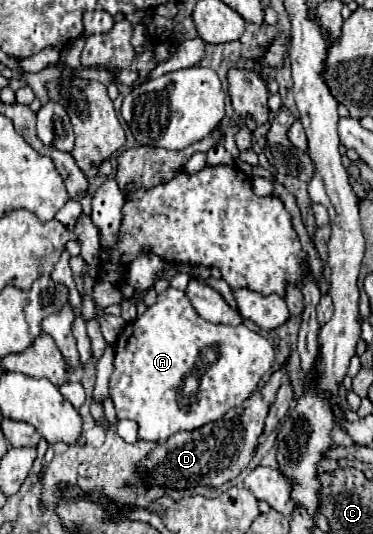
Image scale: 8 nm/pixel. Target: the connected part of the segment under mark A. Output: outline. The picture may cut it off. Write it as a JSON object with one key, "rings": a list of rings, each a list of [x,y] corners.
{"rings":[[[166,289],[158,295],[156,303],[152,307],[148,307],[144,311],[142,317],[138,317],[134,323],[128,325],[128,329],[122,331],[122,335],[116,339],[116,355],[114,355],[114,373],[110,377],[110,397],[114,401],[114,407],[116,407],[116,415],[118,419],[134,419],[138,425],[140,425],[140,431],[138,431],[138,439],[146,439],[146,441],[156,441],[156,443],[164,443],[170,435],[178,433],[178,431],[194,431],[210,421],[218,421],[228,409],[234,409],[238,407],[260,383],[262,375],[272,367],[274,363],[274,347],[268,343],[266,337],[262,337],[260,333],[248,329],[244,323],[242,325],[216,325],[216,323],[210,323],[206,319],[202,319],[196,309],[192,307],[188,295],[184,291],[178,291],[178,289]]]}

